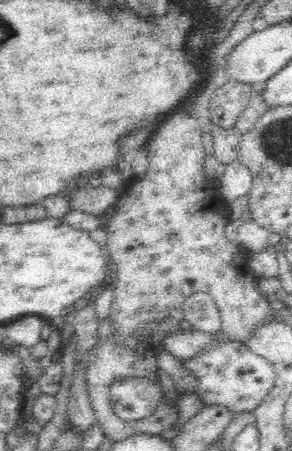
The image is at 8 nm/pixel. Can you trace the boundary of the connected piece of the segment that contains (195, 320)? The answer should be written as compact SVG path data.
M208 293L191 294L182 305L183 319L193 328L208 334L218 333L222 321L219 308Z

